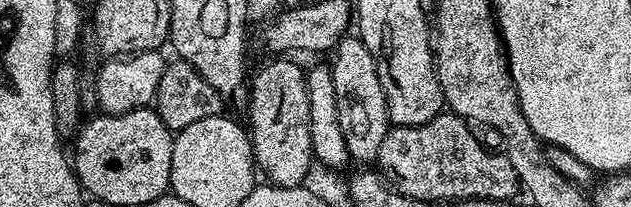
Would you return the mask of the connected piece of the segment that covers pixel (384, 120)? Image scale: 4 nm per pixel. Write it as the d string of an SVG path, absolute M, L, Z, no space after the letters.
M345 36L334 51L336 62L331 63L334 76L334 92L338 104L338 124L346 136L348 157L356 164L375 163L378 148L390 129L388 105L382 84L378 80L374 56L356 36Z

